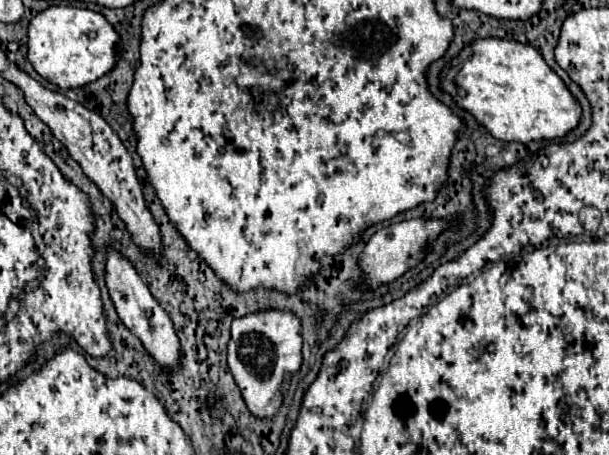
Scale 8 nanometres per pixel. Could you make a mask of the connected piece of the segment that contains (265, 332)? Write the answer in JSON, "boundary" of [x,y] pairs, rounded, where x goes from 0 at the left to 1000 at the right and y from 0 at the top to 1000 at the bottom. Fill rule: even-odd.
{"boundary":[[[432,679],[383,701],[376,811],[419,916],[448,916],[471,868],[471,833],[494,807],[494,705],[481,684]]]}

